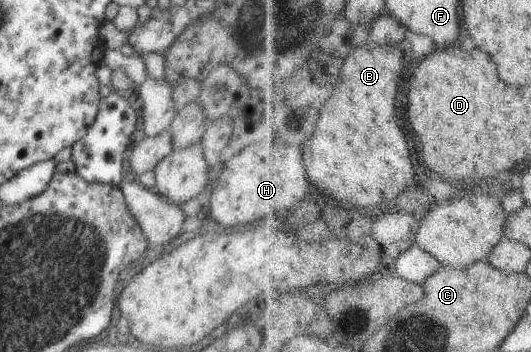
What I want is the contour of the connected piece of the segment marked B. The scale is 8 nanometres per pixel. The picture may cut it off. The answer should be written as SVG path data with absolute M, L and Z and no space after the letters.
M367 42L359 50L352 52L342 72L342 81L326 108L322 110L322 118L318 122L316 134L303 146L305 162L310 172L312 183L318 184L322 190L332 197L358 208L372 208L374 213L387 209L398 200L408 188L414 184L414 160L412 150L402 132L388 132L390 124L396 124L396 98L400 92L400 80L404 74L404 54L406 45L376 44Z

